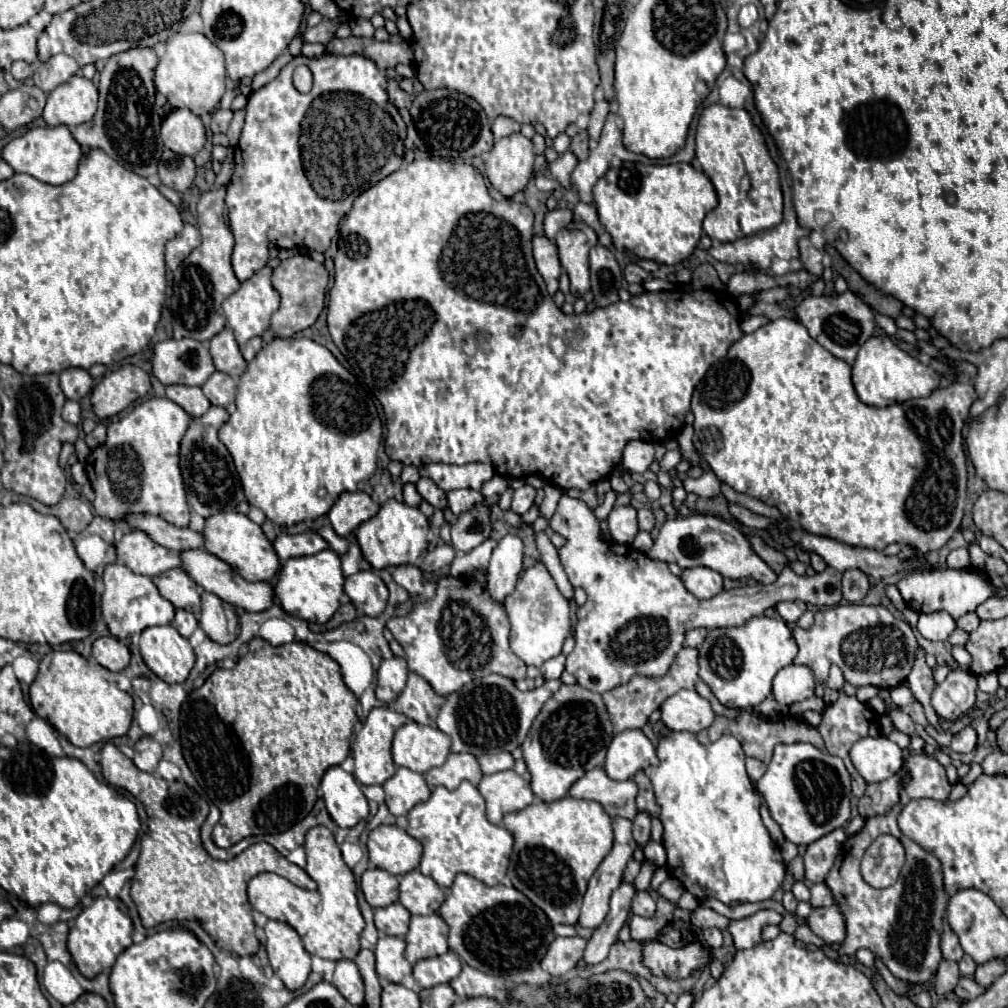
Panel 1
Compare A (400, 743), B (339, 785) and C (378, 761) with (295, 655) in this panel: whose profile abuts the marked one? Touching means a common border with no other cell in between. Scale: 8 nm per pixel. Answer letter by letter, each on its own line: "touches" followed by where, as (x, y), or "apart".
A: apart
B: touches (322, 777)
C: touches (352, 741)

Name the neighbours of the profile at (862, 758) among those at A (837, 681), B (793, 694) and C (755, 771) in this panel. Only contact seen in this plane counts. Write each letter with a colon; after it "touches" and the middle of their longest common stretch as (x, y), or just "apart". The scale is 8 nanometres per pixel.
A: apart
B: apart
C: apart

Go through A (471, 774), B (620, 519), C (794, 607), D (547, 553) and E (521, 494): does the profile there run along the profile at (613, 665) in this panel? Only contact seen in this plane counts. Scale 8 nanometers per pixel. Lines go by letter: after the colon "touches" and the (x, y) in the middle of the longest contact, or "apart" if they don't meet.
A: apart
B: touches (621, 544)
C: touches (790, 601)
D: touches (564, 569)
E: apart

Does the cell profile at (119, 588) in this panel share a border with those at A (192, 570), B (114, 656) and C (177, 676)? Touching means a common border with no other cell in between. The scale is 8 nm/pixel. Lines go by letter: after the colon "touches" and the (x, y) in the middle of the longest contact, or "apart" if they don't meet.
A: apart
B: touches (117, 638)
C: touches (154, 626)

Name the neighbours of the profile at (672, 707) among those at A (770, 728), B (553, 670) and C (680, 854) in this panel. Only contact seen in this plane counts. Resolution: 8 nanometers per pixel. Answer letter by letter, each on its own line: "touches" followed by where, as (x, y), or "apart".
A: touches (707, 726)
B: apart
C: touches (684, 730)

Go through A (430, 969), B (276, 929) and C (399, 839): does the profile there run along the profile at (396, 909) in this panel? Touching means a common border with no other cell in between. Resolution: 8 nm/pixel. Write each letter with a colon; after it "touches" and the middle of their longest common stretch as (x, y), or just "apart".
A: apart
B: apart
C: apart

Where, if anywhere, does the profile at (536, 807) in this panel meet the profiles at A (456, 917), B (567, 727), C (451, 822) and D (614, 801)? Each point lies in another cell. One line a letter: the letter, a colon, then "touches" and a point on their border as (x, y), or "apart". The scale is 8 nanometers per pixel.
A: touches (532, 902)
B: touches (551, 800)
C: touches (512, 847)
D: touches (592, 800)

